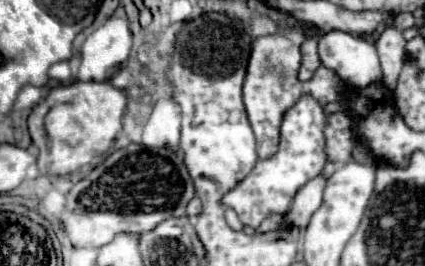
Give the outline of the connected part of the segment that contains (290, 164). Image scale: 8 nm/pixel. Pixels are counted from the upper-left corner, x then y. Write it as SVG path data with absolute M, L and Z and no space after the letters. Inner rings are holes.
M300 98L292 110L286 112L284 122L282 122L282 132L280 132L280 150L268 158L260 160L252 174L248 174L240 186L236 186L232 192L228 192L222 198L224 206L232 206L240 220L246 226L258 228L264 218L270 214L286 214L292 206L294 194L312 178L316 178L324 164L324 122L326 122L326 112L324 108L314 100L314 98Z

